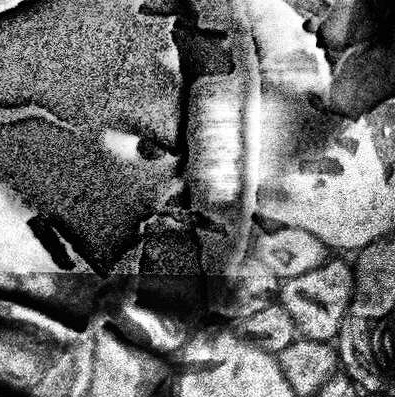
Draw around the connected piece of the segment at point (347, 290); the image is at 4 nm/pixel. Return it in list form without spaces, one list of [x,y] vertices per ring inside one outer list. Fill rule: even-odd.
[[[328,259],[317,270],[309,274],[297,274],[282,281],[277,293],[278,303],[289,310],[296,329],[304,337],[313,340],[331,342],[338,337],[343,321],[347,319],[347,307],[351,304],[351,295],[355,293],[355,274],[350,263],[343,260]]]

